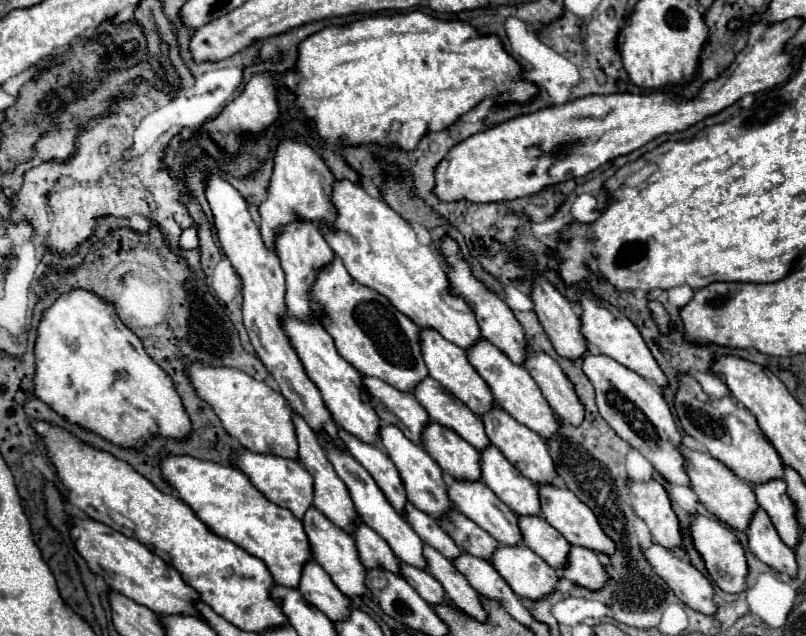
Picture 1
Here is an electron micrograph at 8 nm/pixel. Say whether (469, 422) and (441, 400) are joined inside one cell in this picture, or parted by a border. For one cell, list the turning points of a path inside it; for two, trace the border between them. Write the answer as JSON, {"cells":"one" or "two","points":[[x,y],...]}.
{"cells":"one","points":[[469,420],[450,421],[435,407]]}

